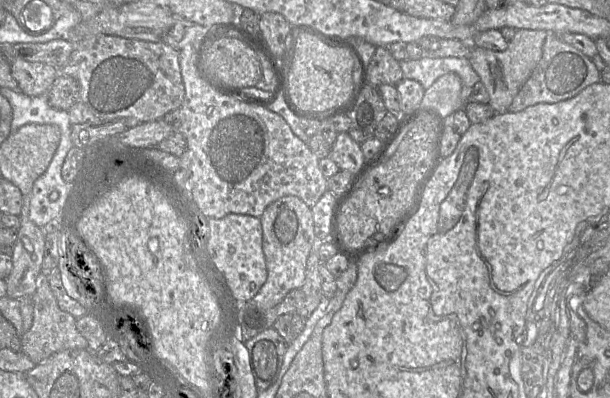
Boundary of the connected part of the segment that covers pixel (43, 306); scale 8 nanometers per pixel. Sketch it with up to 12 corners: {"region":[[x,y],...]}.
{"region":[[47,276],[30,300],[21,351],[36,365],[88,349],[77,319],[60,309]]}

